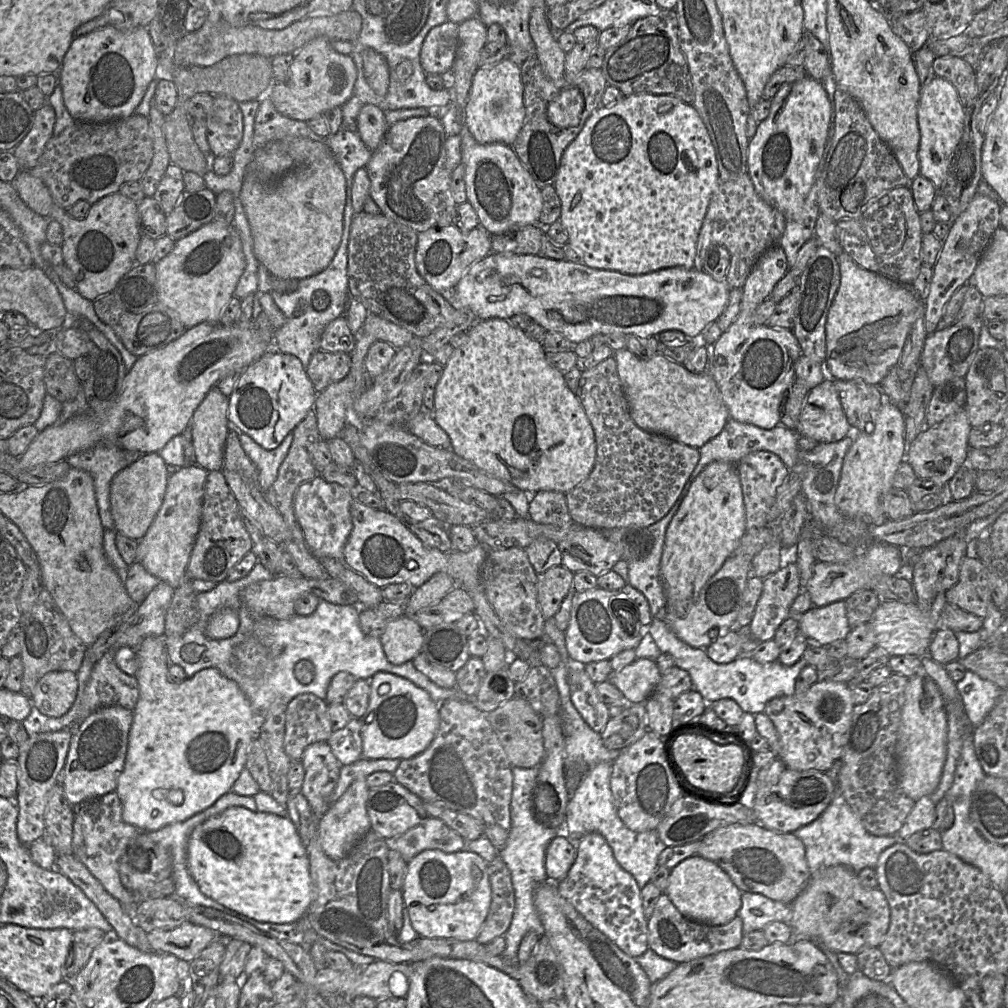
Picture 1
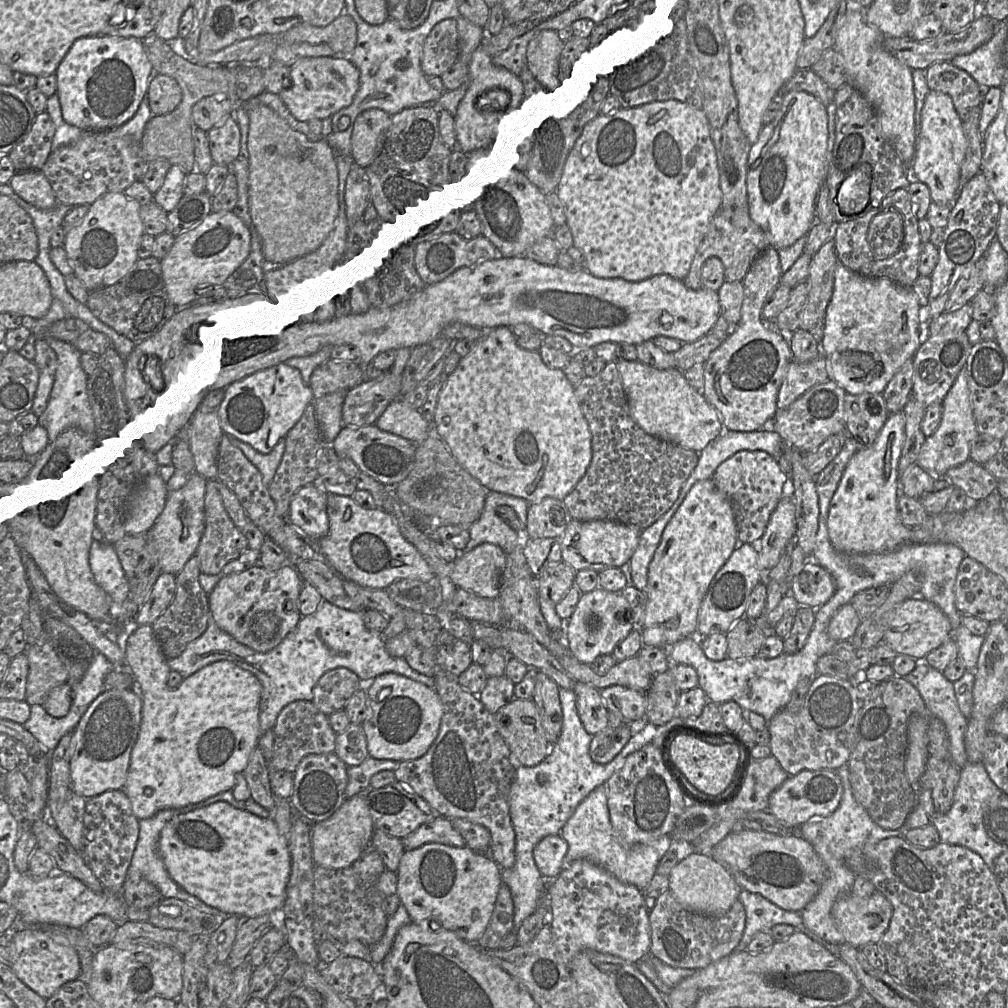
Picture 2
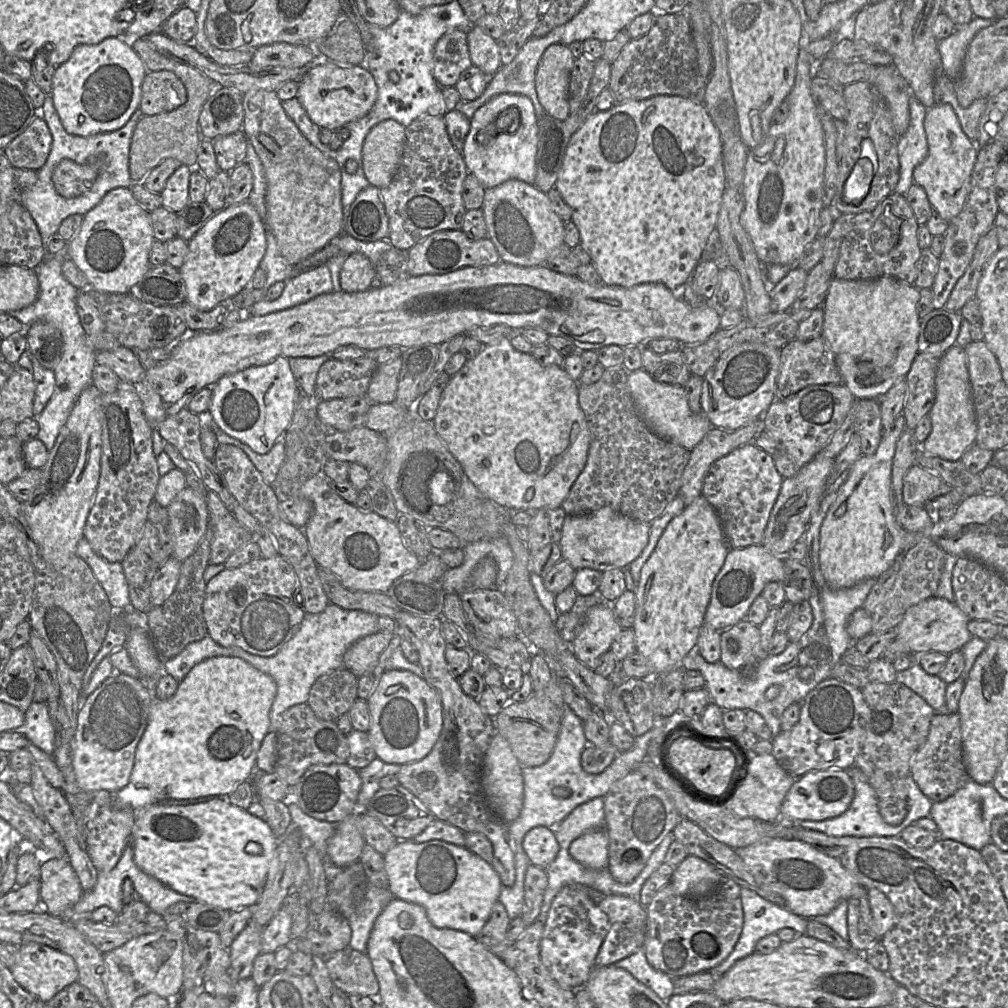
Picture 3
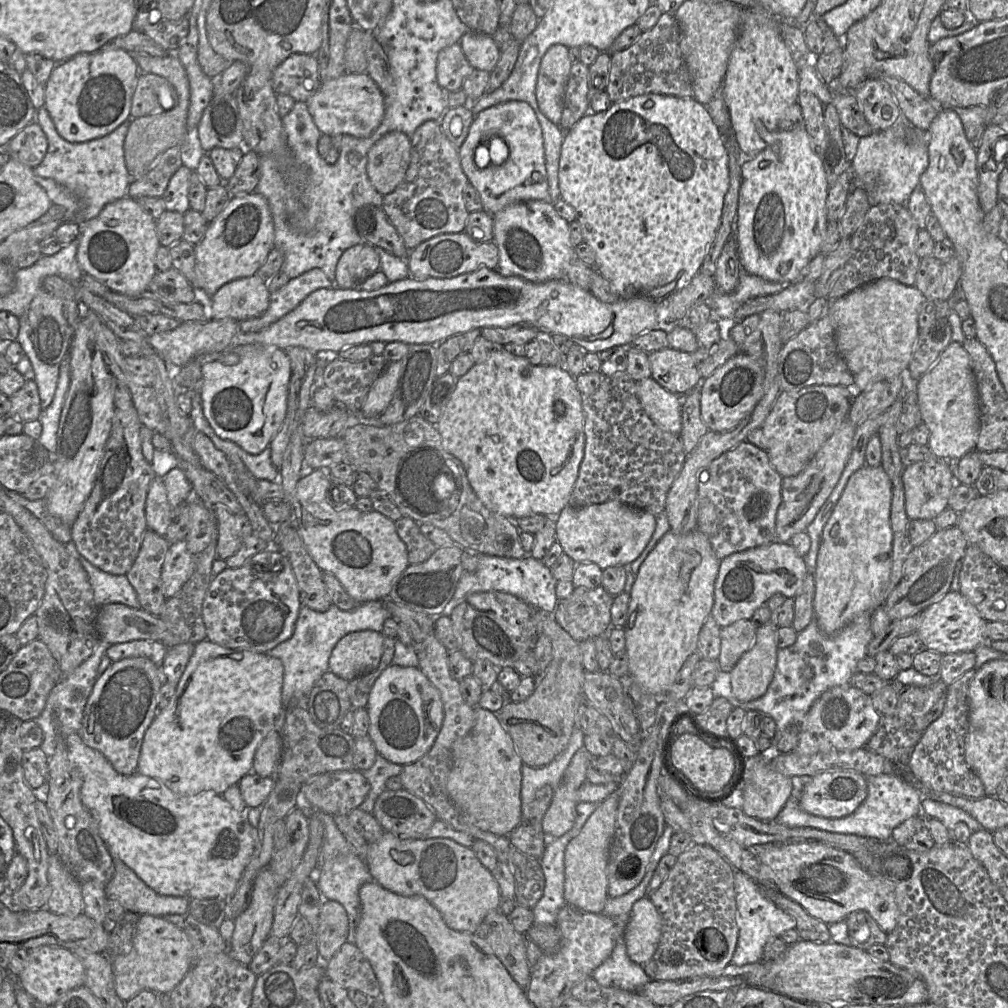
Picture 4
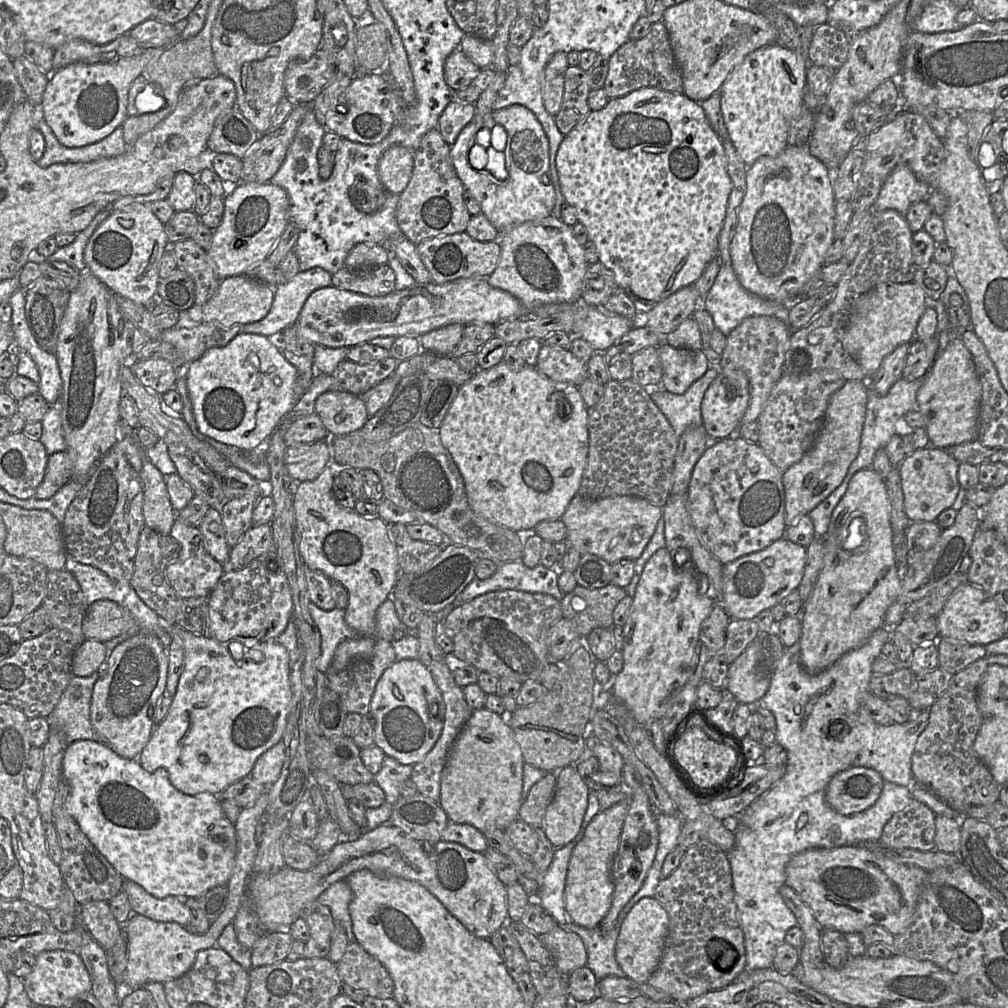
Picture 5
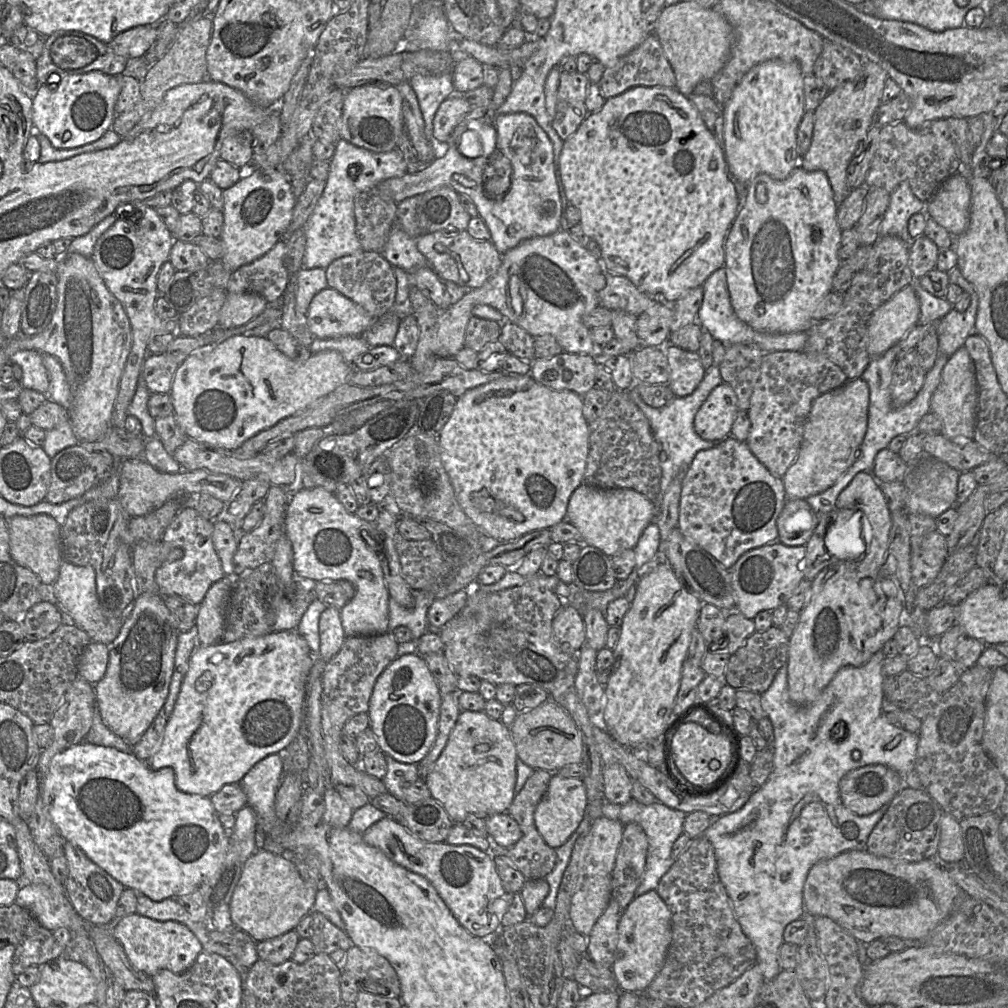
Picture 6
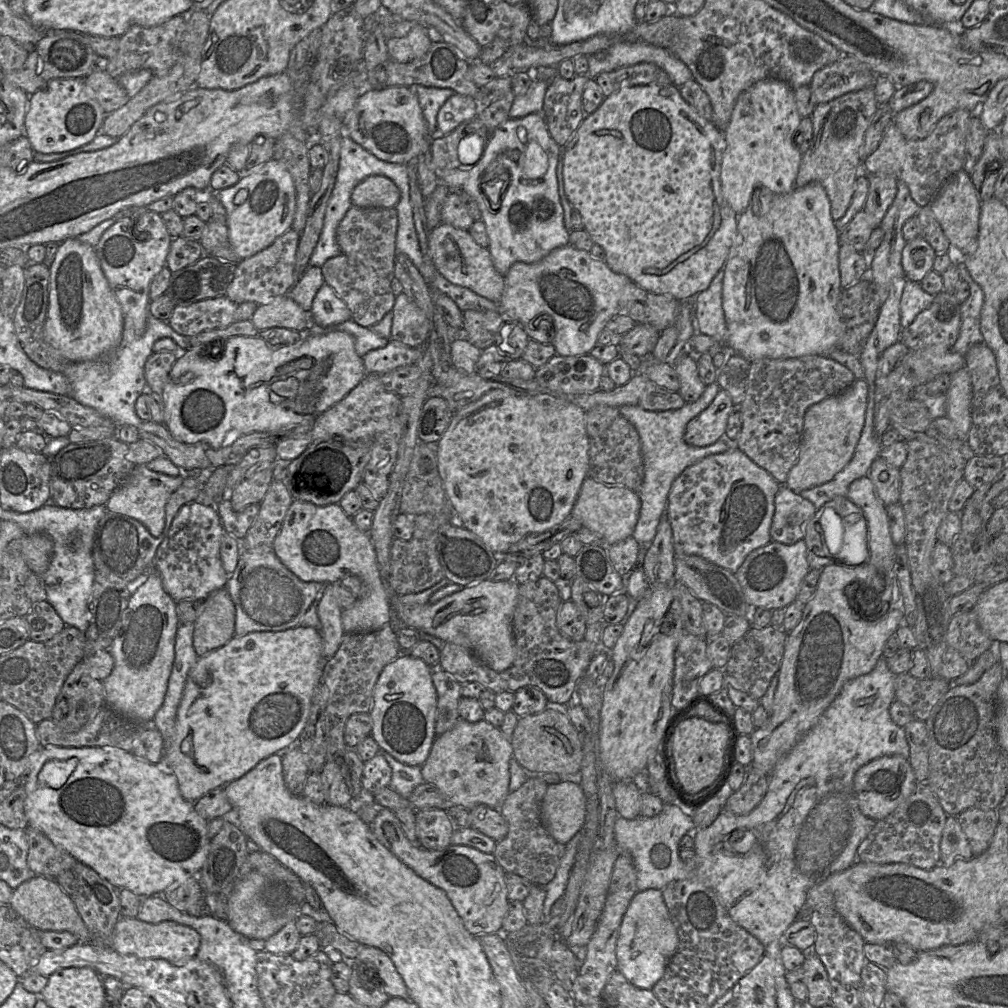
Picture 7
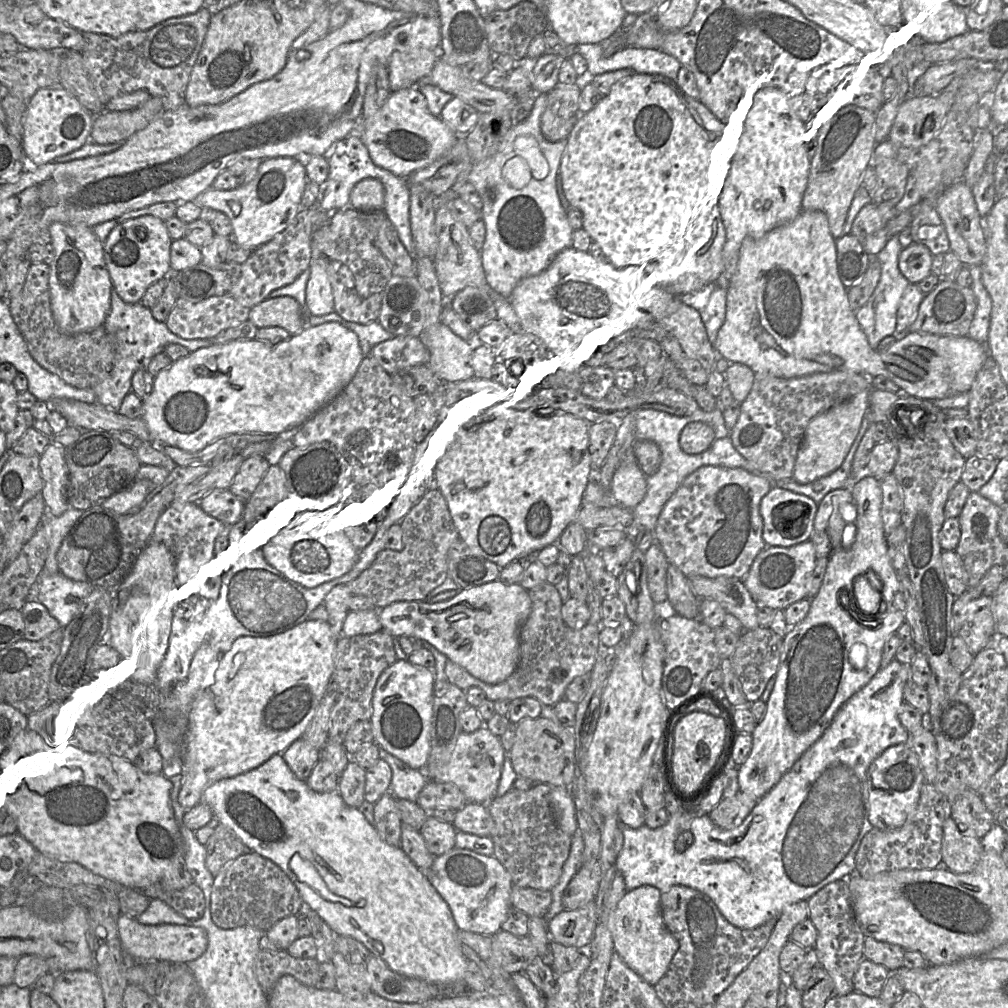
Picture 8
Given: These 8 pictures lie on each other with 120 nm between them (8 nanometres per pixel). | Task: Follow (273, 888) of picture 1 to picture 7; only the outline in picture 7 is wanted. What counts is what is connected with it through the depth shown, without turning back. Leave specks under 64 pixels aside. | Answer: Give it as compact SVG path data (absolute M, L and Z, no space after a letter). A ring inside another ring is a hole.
M42 746L30 757L30 766L23 784L26 799L24 802L28 826L42 832L54 845L67 851L78 862L95 870L118 889L126 889L135 895L146 897L160 894L189 878L196 878L207 857L210 839L207 836L208 821L202 818L194 808L194 802L186 800L180 793L176 776L171 769L162 764L151 764L136 758L131 752L112 746L99 747L58 747Z

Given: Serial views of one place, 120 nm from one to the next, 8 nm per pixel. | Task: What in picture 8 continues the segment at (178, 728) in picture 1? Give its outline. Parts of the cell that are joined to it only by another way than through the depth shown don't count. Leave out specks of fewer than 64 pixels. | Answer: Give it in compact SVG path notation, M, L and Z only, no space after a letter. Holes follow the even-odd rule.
M306 619L282 633L241 632L233 636L227 643L219 645L219 651L215 659L208 665L208 669L201 681L201 686L194 697L189 711L183 751L181 789L178 794L178 802L185 811L191 809L201 801L203 791L209 785L221 779L234 777L258 767L274 754L282 754L292 742L302 737L324 695L333 672L333 658L338 639L332 633L328 621Z

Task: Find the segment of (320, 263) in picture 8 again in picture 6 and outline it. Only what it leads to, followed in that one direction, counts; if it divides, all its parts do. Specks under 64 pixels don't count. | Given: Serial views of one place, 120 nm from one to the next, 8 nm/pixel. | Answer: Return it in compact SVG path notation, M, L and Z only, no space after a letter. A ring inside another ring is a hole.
M329 286L313 297L307 319L310 331L317 338L360 336L377 321L360 305Z

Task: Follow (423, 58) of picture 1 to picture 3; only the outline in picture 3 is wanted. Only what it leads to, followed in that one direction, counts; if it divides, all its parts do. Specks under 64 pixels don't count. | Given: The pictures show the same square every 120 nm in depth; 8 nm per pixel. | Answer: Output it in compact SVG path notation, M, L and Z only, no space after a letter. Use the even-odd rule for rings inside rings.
M459 29L443 34L434 47L433 76L442 87L454 87L461 73L471 67L467 32Z

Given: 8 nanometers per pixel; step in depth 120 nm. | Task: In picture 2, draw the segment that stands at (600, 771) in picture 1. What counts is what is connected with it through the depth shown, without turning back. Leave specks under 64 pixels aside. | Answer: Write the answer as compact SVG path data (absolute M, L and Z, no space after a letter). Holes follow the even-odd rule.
M606 784L595 788L578 805L573 815L561 829L560 836L568 844L564 867L575 860L588 859L611 873L619 881L633 885L640 891L648 886L656 874L659 861L672 843L669 835L664 835L651 843L630 844L621 840L610 822Z

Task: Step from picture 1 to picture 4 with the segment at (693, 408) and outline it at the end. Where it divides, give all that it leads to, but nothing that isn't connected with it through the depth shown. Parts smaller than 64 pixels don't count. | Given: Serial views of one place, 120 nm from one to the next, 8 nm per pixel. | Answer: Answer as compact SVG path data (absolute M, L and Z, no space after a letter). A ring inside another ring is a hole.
M652 377L638 381L636 385L639 400L650 419L662 430L679 436L681 396L667 391Z

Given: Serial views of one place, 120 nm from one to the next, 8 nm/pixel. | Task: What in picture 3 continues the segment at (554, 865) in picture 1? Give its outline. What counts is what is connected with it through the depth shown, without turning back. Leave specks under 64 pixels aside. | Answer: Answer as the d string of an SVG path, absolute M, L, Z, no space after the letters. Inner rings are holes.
M540 826L527 832L523 849L531 864L546 869L556 858L559 844L551 829Z

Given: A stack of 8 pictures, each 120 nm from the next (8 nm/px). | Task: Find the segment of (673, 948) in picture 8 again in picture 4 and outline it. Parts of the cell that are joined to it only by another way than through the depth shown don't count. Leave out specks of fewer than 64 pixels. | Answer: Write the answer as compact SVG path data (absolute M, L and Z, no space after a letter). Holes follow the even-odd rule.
M648 896L637 900L631 909L623 941L629 958L640 965L653 956L661 937L661 918Z

